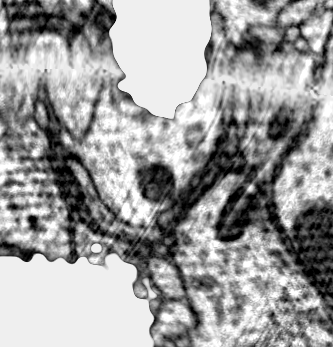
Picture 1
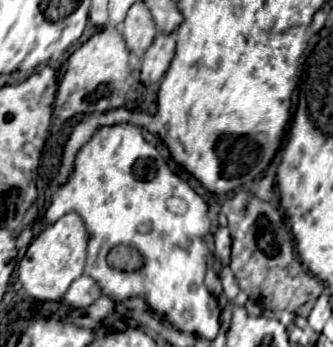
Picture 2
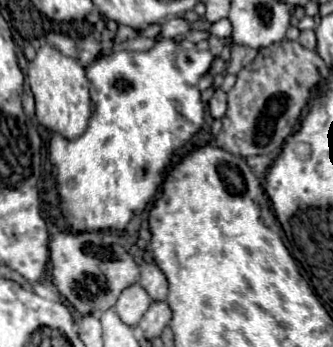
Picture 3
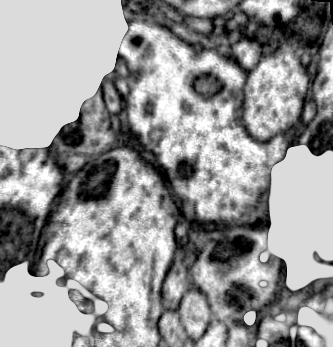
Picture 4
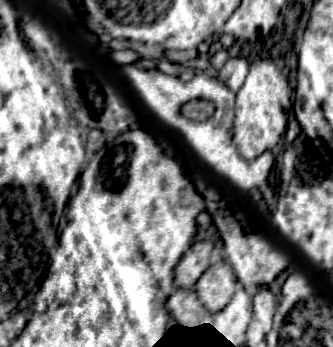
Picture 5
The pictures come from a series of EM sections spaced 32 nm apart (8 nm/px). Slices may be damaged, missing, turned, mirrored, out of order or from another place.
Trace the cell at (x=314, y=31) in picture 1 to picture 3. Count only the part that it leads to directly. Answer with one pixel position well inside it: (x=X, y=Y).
(x=332, y=33)

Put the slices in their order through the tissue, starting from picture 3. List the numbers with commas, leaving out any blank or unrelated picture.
3, 4, 5, 2, 1

